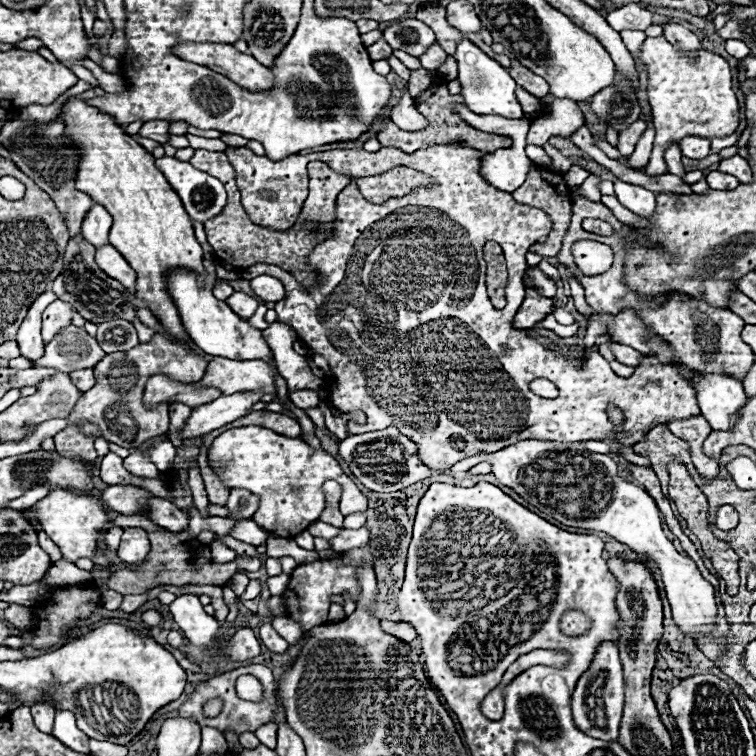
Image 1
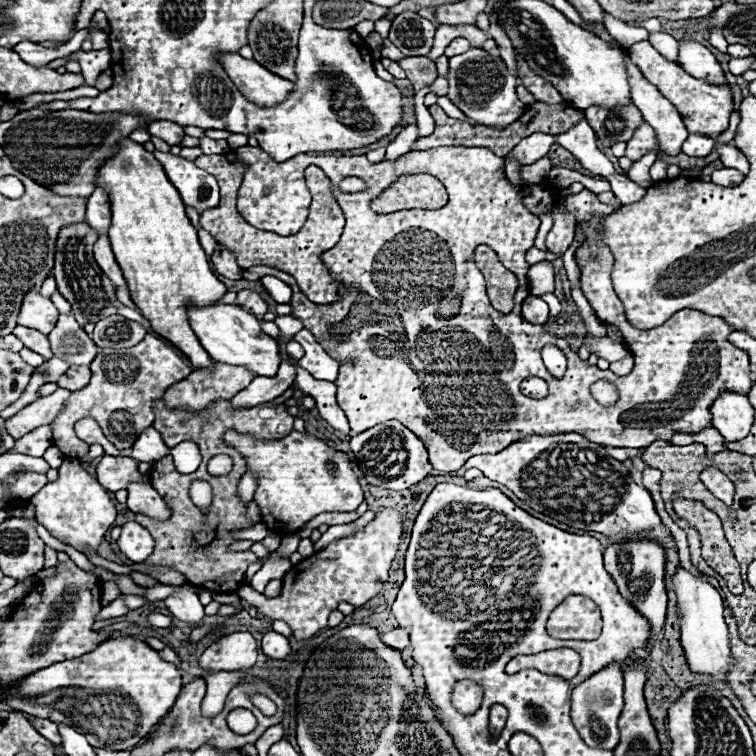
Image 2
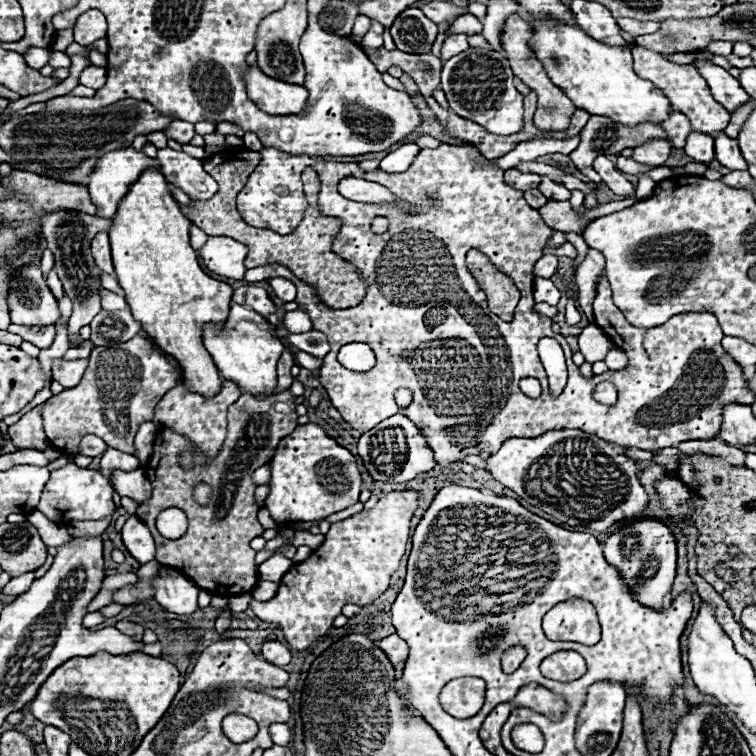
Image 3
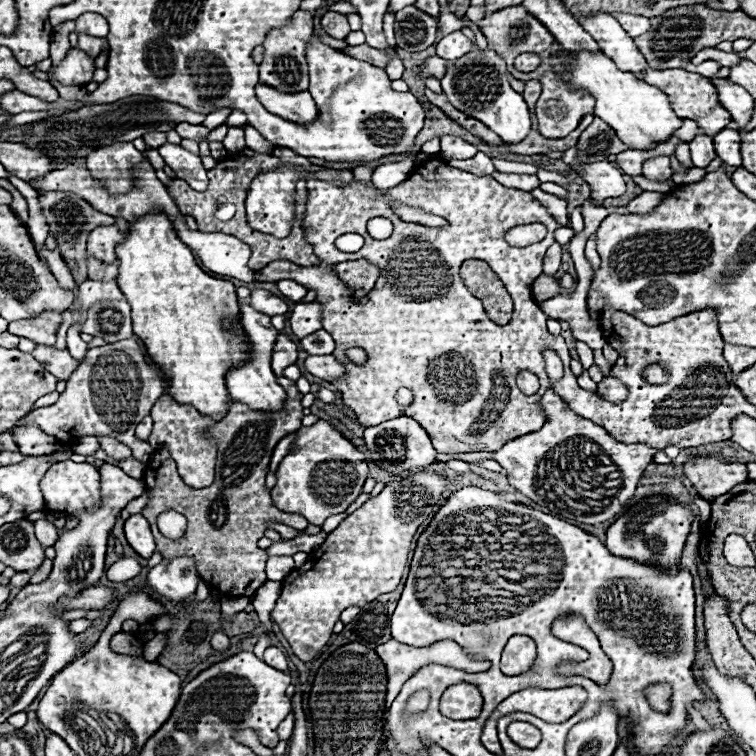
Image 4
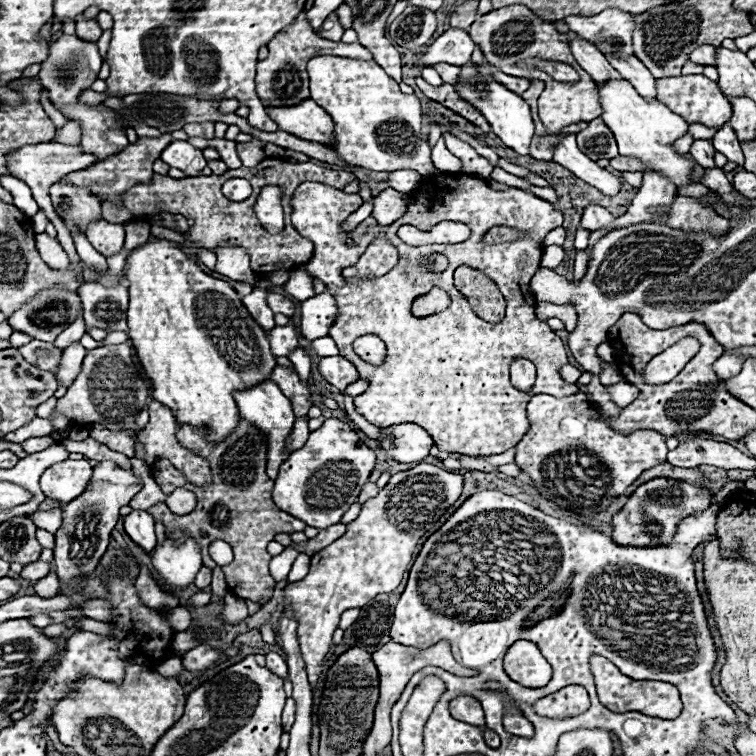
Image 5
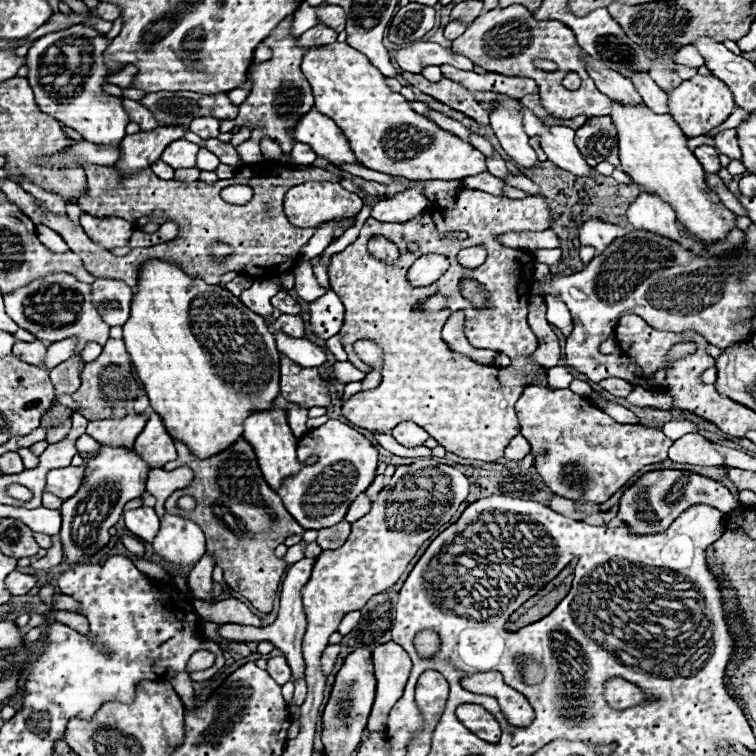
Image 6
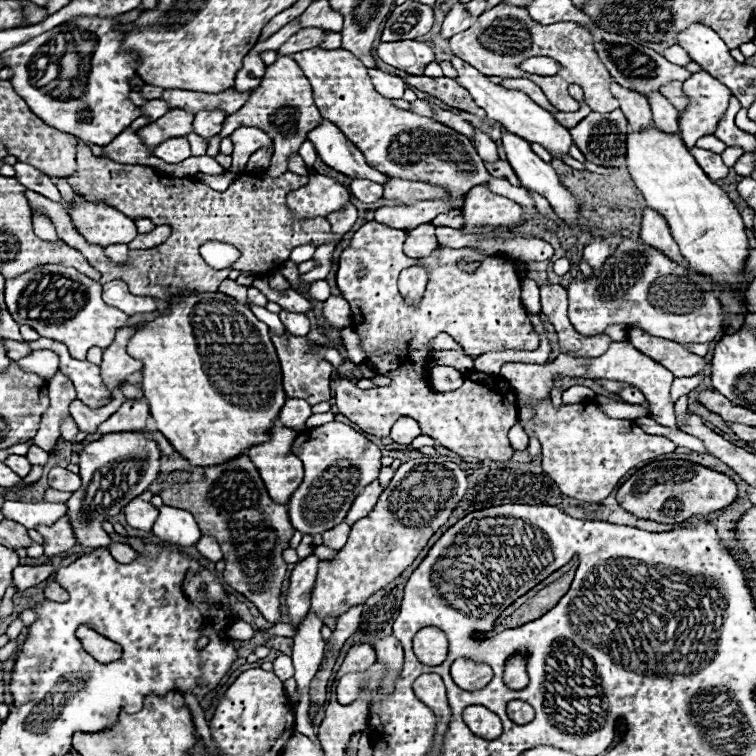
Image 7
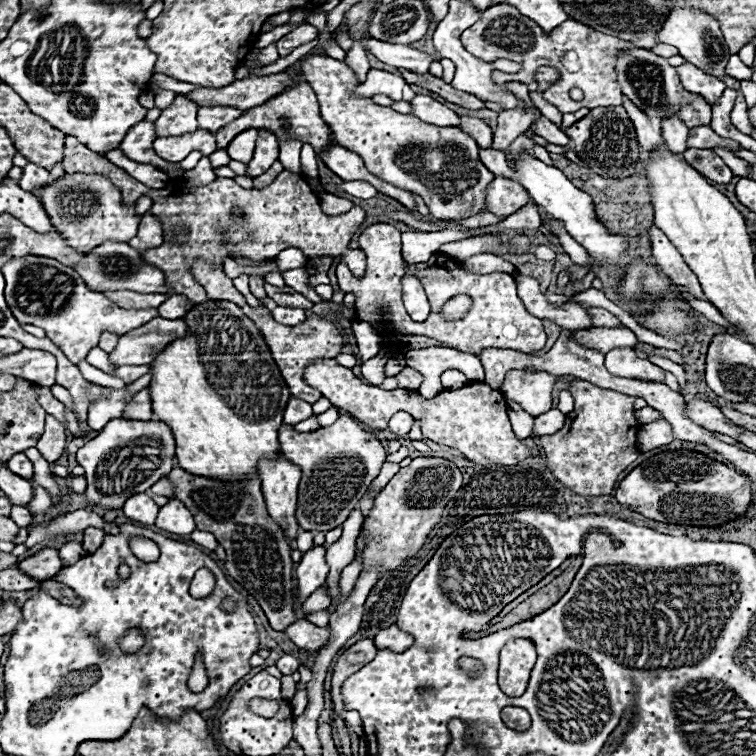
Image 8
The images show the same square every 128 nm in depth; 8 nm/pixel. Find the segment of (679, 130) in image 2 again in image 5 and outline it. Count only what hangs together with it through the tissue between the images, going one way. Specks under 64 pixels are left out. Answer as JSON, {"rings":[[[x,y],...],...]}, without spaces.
{"rings":[[[690,124],[688,134],[692,134],[696,140],[710,140],[719,128],[708,128],[704,124]]]}

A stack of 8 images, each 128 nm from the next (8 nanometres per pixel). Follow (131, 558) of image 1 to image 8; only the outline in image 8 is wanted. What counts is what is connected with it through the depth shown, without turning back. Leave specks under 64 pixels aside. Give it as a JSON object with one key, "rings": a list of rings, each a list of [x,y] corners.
{"rings":[[[148,494],[130,496],[130,500],[126,500],[122,510],[124,510],[126,518],[142,522],[146,526],[152,526],[156,516],[158,516],[158,506],[152,502],[152,498]]]}

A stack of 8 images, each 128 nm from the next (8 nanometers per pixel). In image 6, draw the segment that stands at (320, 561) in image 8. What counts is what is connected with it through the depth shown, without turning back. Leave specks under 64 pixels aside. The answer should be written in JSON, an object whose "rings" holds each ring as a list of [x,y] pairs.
{"rings":[[[302,558],[300,562],[292,564],[286,570],[284,582],[282,582],[282,592],[280,592],[280,612],[274,624],[266,628],[254,628],[254,626],[240,626],[240,624],[222,624],[218,628],[218,636],[230,642],[260,642],[260,640],[270,640],[276,648],[280,648],[292,668],[292,678],[302,678],[304,676],[304,660],[302,660],[302,636],[306,630],[306,616],[302,610],[302,600],[300,600],[300,590],[310,580],[310,572],[314,566],[314,558]]]}

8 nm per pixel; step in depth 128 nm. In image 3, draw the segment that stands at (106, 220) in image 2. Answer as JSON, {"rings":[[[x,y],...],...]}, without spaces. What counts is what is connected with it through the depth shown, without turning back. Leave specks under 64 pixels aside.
{"rings":[[[124,148],[124,150],[112,150],[106,156],[102,156],[96,162],[94,172],[90,174],[90,184],[88,184],[88,192],[90,192],[90,200],[94,202],[94,206],[98,208],[96,216],[98,218],[112,218],[116,214],[118,202],[122,200],[122,196],[126,196],[128,184],[134,184],[140,176],[142,170],[146,170],[148,166],[158,166],[158,160],[144,156],[142,152],[134,150],[134,148]]]}

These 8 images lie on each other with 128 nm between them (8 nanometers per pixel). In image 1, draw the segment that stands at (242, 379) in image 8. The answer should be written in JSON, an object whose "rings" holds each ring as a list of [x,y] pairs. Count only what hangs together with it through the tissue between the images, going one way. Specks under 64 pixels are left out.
{"rings":[[[76,96],[68,98],[56,120],[66,124],[62,138],[74,144],[78,152],[76,188],[86,192],[96,204],[102,204],[114,218],[110,244],[136,270],[136,296],[148,302],[170,336],[190,344],[190,338],[178,318],[178,310],[166,292],[166,272],[170,268],[190,268],[202,272],[202,248],[194,238],[194,226],[178,194],[166,184],[162,172],[154,166],[154,156],[146,152],[112,116],[88,106]]]}

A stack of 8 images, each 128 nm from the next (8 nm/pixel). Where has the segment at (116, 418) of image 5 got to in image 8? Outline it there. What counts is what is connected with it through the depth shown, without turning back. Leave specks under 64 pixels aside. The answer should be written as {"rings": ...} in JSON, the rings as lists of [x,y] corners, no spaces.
{"rings":[[[154,318],[120,336],[116,348],[110,352],[110,362],[114,366],[150,364],[156,352],[182,336],[186,336],[184,320]]]}

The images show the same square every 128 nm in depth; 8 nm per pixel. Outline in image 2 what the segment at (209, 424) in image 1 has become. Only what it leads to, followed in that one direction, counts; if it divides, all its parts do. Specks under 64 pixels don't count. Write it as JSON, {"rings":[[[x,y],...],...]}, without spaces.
{"rings":[[[282,362],[274,378],[264,378],[264,376],[254,378],[240,394],[230,398],[230,406],[234,410],[240,410],[240,408],[254,408],[258,404],[272,402],[274,398],[284,394],[292,386],[292,382],[294,382],[294,366],[290,362]]]}

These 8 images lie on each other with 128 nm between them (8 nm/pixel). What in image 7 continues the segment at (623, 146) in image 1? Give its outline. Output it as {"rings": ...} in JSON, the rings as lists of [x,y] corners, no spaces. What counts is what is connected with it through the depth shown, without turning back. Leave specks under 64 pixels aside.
{"rings":[[[644,208],[644,212],[642,212],[640,238],[642,238],[646,244],[662,250],[668,258],[676,260],[678,264],[682,264],[682,266],[686,268],[686,260],[682,258],[678,244],[676,244],[674,238],[670,236],[670,228],[668,228],[666,218],[664,218],[662,214],[654,212],[652,208]]]}

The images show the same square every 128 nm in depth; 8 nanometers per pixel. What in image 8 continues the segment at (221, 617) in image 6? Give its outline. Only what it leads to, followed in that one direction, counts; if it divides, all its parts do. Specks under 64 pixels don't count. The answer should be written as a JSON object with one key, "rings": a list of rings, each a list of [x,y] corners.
{"rings":[[[296,620],[294,624],[290,624],[284,634],[298,646],[304,650],[312,650],[318,652],[326,640],[328,640],[328,628],[318,628],[314,624],[310,624],[308,620]]]}

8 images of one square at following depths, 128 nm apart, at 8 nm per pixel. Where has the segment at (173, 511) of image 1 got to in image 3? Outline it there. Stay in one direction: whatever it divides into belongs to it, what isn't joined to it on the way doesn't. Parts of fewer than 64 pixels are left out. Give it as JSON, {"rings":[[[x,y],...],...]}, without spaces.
{"rings":[[[138,468],[134,472],[118,470],[118,472],[112,472],[112,476],[114,476],[112,484],[120,496],[130,496],[138,504],[142,504],[146,498],[150,498],[152,484],[150,484],[150,480],[146,480],[142,468]]]}

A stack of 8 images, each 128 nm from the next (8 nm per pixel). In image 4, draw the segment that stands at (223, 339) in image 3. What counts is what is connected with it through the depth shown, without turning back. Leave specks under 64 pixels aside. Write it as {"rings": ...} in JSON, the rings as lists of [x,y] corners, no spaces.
{"rings":[[[250,304],[240,306],[242,314],[242,326],[246,328],[246,336],[250,340],[250,360],[240,364],[238,368],[230,368],[226,374],[226,386],[230,392],[230,398],[234,402],[242,402],[250,406],[252,410],[280,410],[286,400],[286,392],[280,384],[276,384],[276,376],[270,368],[270,348],[274,348],[274,340],[278,338],[278,330],[270,324],[270,316],[256,312]]]}

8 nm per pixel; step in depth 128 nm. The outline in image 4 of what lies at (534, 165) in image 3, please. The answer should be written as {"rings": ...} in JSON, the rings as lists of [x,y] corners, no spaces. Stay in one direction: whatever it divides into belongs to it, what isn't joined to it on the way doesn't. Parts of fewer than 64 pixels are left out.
{"rings":[[[494,160],[494,166],[498,172],[508,172],[508,174],[536,174],[538,166],[526,164],[526,162],[510,162],[510,160]]]}

